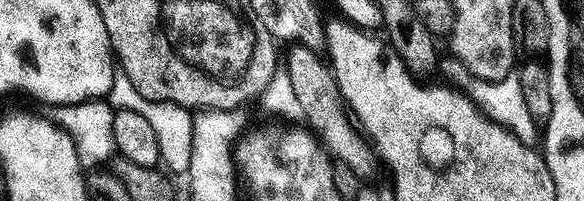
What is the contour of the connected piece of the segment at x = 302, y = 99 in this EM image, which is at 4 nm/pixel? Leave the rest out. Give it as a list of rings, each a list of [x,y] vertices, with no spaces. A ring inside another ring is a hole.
[[[292,45],[287,48],[288,51],[288,69],[286,75],[290,79],[290,86],[294,91],[296,98],[295,106],[300,107],[300,111],[304,114],[303,122],[314,132],[317,139],[328,148],[329,152],[340,163],[345,163],[352,170],[356,171],[361,177],[372,175],[376,171],[376,163],[378,165],[378,155],[374,150],[373,144],[362,134],[361,128],[354,122],[353,116],[350,114],[349,108],[346,106],[340,90],[336,84],[336,78],[332,76],[331,66],[323,58],[316,56],[317,52],[309,47],[301,47]]]

